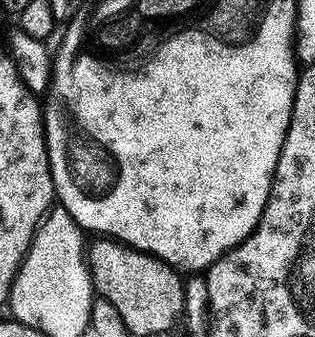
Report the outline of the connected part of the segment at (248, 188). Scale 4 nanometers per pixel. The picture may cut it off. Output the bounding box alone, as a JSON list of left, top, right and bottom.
[52,33,298,271]

